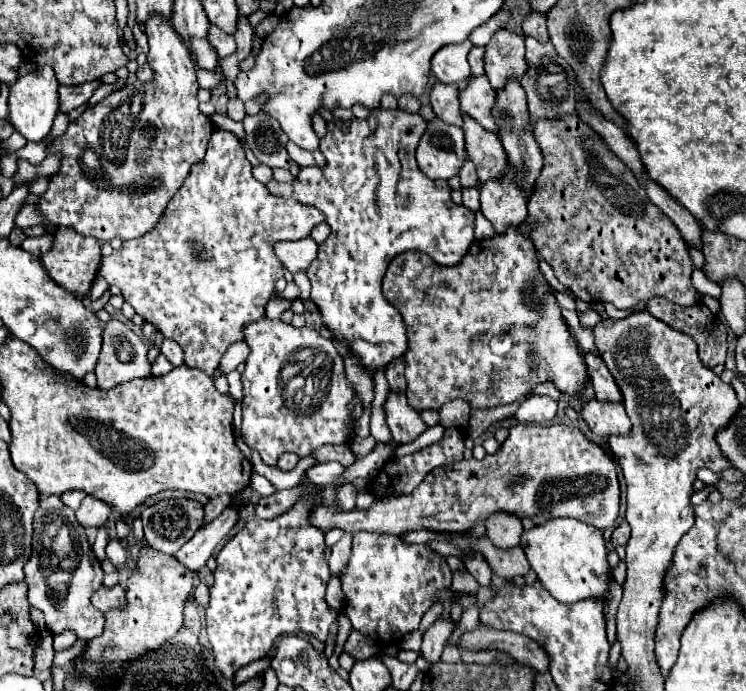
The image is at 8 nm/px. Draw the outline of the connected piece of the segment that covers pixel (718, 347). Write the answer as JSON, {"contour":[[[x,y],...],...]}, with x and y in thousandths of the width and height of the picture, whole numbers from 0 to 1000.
{"contour":[[[874,431],[869,437],[869,452],[893,466],[895,472],[928,486],[936,498],[936,512],[938,512],[938,524],[946,530],[946,533],[957,533],[962,527],[971,527],[973,521],[973,472],[968,466],[968,460],[962,460],[960,454],[954,454],[941,437],[925,443],[925,446],[914,446],[914,443],[906,443],[903,437],[895,437],[893,431]]]}

